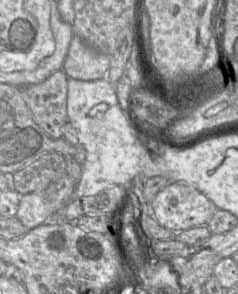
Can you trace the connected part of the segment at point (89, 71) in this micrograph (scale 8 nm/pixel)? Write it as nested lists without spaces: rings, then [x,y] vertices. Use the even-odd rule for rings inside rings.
[[[73,35],[63,70],[68,77],[83,81],[105,78],[110,69],[110,57]]]

